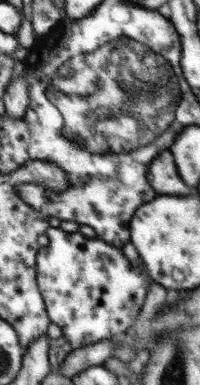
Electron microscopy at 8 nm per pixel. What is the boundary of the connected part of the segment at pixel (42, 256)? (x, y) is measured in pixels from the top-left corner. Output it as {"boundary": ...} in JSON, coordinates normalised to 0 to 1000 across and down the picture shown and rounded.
{"boundary":[[[245,590],[240,597],[230,610],[245,634],[210,642],[185,660],[180,699],[200,758],[225,774],[225,792],[240,795],[245,826],[300,847],[310,875],[345,883],[355,904],[340,909],[435,901],[565,873],[625,873],[625,860],[670,842],[745,764],[735,717],[665,683],[645,683],[605,644],[580,644],[575,636],[495,618],[410,613],[395,603],[345,608],[315,603],[300,590]]]}

